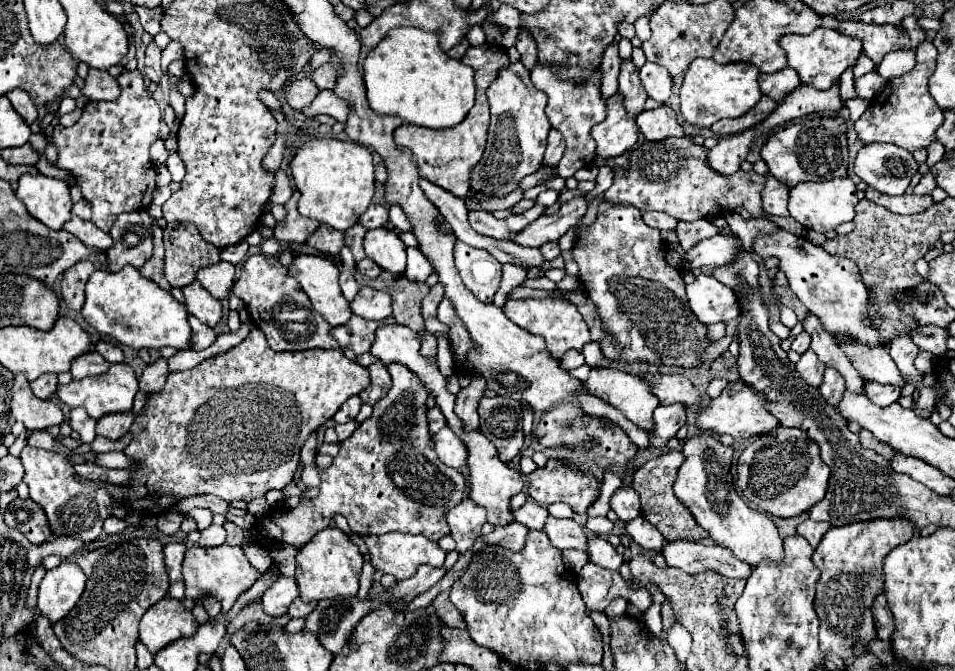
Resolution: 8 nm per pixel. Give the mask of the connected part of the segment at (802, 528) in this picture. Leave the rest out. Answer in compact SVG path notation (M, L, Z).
M805 520L803 524L797 526L797 534L807 538L807 542L817 548L817 544L821 542L821 538L825 536L825 532L831 528L831 524L827 522L815 522L815 520Z

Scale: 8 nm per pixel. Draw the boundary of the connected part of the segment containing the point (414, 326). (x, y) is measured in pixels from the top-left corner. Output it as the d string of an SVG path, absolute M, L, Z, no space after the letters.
M357 272L357 278L359 278L361 286L371 286L371 288L385 290L385 292L391 294L391 298L393 298L393 318L399 324L405 324L415 332L425 330L421 306L419 306L423 296L429 292L429 286L425 282L415 284L415 282L407 280L403 274L389 274L389 272L377 276L375 280Z

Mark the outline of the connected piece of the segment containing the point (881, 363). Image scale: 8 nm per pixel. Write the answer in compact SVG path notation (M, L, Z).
M843 340L841 350L847 354L851 364L859 370L859 374L867 380L875 380L879 384L891 386L907 386L911 384L897 368L893 358L885 348L867 348L865 344L857 344L855 340Z

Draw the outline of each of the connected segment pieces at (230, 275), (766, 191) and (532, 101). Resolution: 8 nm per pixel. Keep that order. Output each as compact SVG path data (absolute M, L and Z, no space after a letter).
M219 262L215 266L201 268L197 272L197 280L213 298L223 300L231 294L231 288L235 282L235 266L229 262Z
M767 174L765 188L761 192L763 196L763 210L773 216L789 216L787 210L787 200L789 200L789 186L781 184L773 176Z
M515 62L499 72L487 90L487 98L491 106L489 138L481 162L471 172L471 194L505 196L517 188L523 176L537 172L541 166L547 134L551 130L551 124L545 116L547 96L545 92L533 88L529 70L521 62Z

